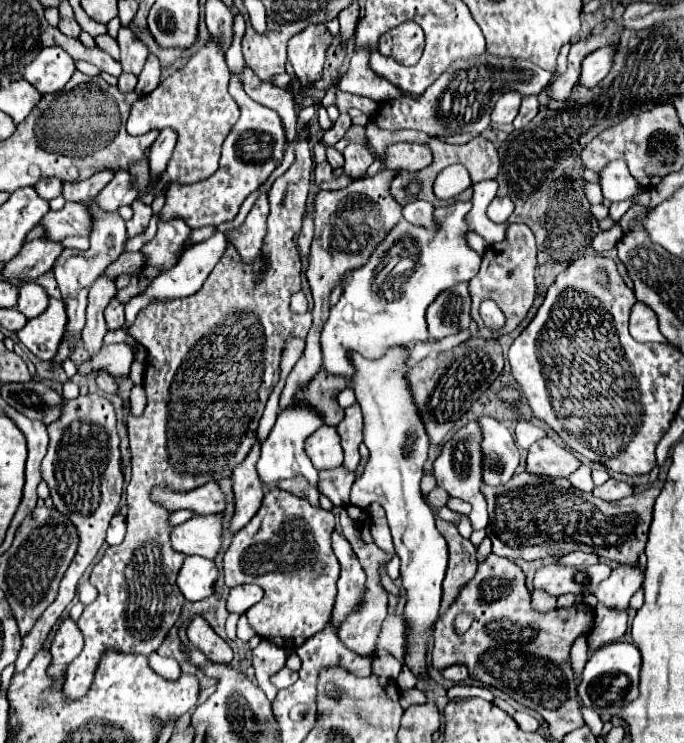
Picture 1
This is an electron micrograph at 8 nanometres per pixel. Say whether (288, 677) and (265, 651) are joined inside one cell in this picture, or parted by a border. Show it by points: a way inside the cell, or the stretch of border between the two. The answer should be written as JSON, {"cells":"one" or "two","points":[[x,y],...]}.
{"cells":"two","points":[[279,689],[271,683],[270,678],[274,674],[276,674],[276,672],[279,672],[281,669],[284,669],[285,667]]}

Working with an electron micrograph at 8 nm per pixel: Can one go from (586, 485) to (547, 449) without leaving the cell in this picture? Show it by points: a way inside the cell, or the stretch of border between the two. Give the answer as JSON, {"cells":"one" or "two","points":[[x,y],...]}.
{"cells":"two","points":[[567,478],[568,476],[570,476],[570,474],[572,474],[572,472],[575,472],[584,463],[584,461]]}

